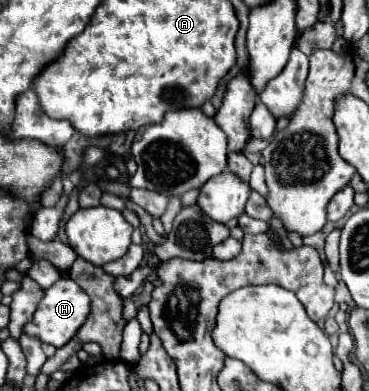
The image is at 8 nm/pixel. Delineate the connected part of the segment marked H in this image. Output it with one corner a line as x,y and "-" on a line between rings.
58,279
50,289
46,289
42,303
34,313
34,319
24,327
24,333
36,335
44,343
52,343
54,347
62,347
84,325
84,321
88,319
88,313
90,313
90,297
72,279

